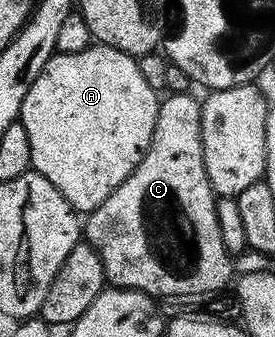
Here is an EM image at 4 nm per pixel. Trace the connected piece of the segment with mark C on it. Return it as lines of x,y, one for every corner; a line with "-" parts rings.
189,92
187,94
174,94
169,93
167,95
168,99
163,99
160,102
160,107
158,108
158,116
156,117
156,123
154,124
154,132
152,133
152,139
150,140
150,144
148,145
148,151
142,156
142,160
137,164
134,168
134,172
130,172
130,176
126,176
126,180
122,180
122,184
118,184
118,188
114,188
114,192
110,192
110,196
106,198
106,200
97,203
91,210
93,210
88,218
85,217
82,232
85,238
85,241
91,243
91,245
95,248
97,252
99,252
100,259
103,262
104,275
107,283
114,288
117,289
125,289
125,290
138,290
142,291
144,294
148,294
153,298
159,298
159,296
192,296
194,294
216,294
224,289
229,287
231,280
233,279
234,273
232,274
232,262
234,262
231,254
226,252
226,246
222,241
221,229
218,227
218,218
217,218
217,208
216,208
216,199
218,197
215,190
212,189
212,185
210,184
210,180
206,176
206,164
204,163
204,153
202,152
202,128
200,125
202,124
202,112
200,111
202,102
198,97
197,99
194,96
195,93

